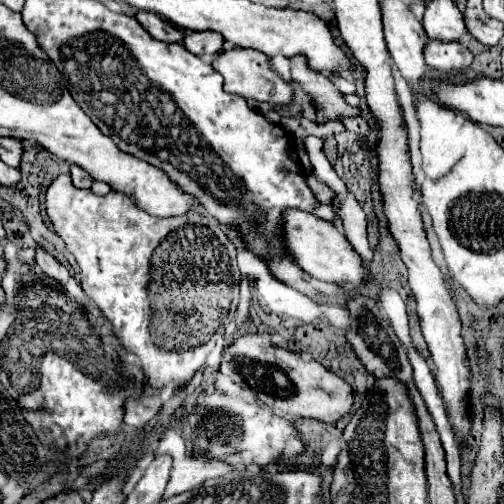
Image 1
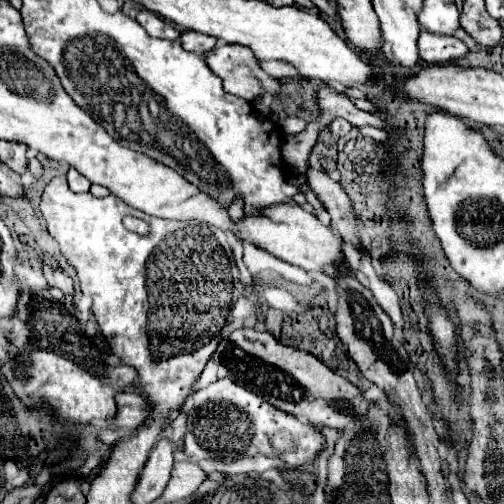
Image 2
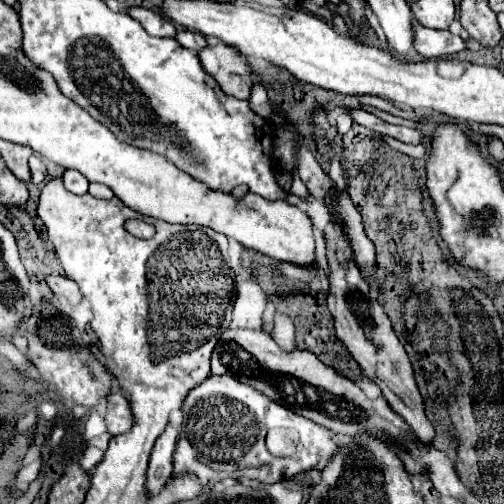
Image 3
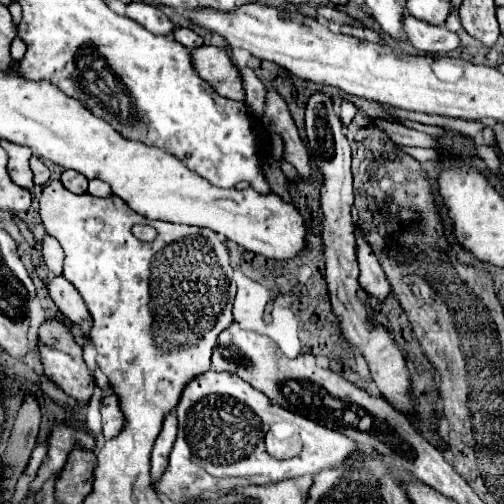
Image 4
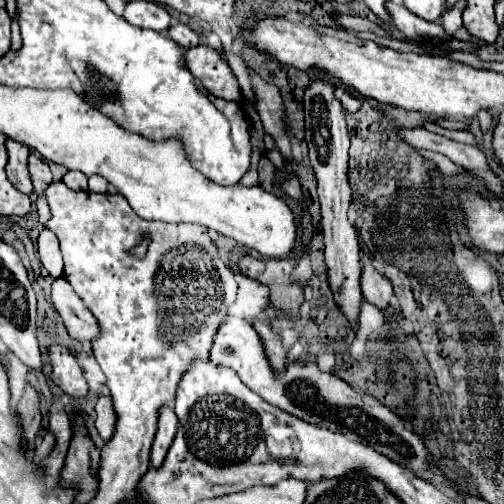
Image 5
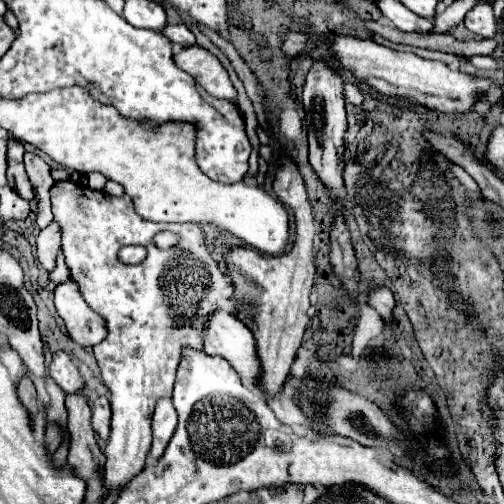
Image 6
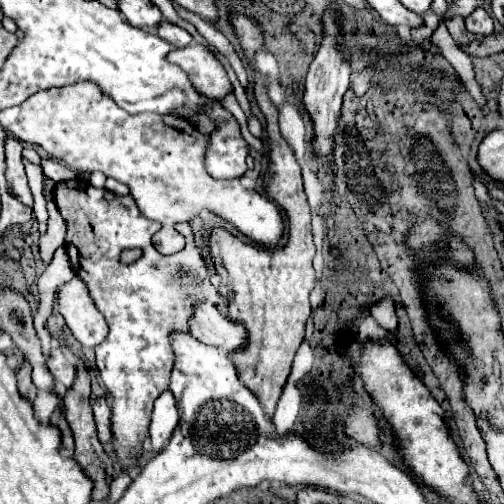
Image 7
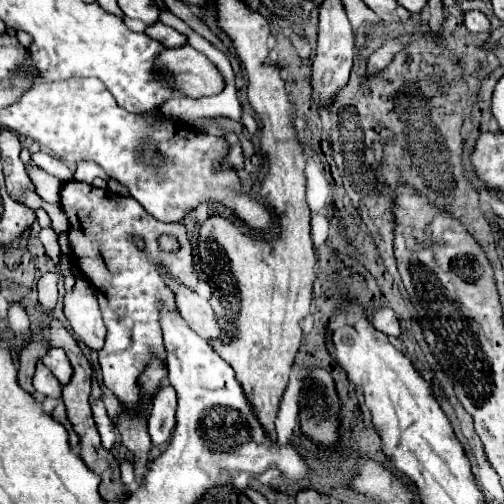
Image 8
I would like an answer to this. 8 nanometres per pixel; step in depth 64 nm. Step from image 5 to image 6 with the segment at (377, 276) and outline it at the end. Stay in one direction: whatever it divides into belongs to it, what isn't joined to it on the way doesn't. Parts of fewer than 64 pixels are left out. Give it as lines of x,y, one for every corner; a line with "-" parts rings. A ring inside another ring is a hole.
376,288
376,290
370,290
368,292
368,304
382,316
382,320
386,324
390,324
394,320
392,316
392,310
396,306
396,300
392,296
392,292
388,288

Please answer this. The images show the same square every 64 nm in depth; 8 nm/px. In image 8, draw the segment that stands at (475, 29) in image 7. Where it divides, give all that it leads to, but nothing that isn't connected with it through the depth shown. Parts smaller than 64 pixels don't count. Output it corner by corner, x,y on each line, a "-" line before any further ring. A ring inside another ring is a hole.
470,10
464,14
464,24
470,32
486,32
490,30
490,20
480,10

